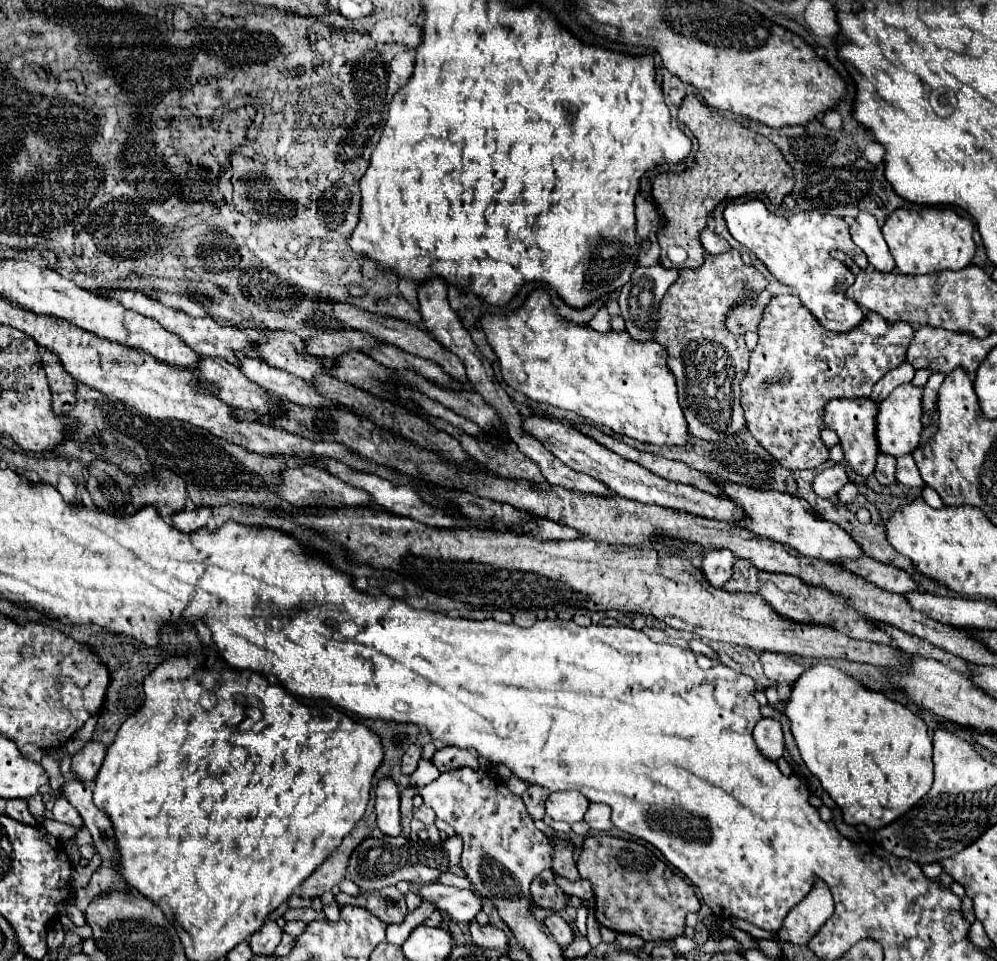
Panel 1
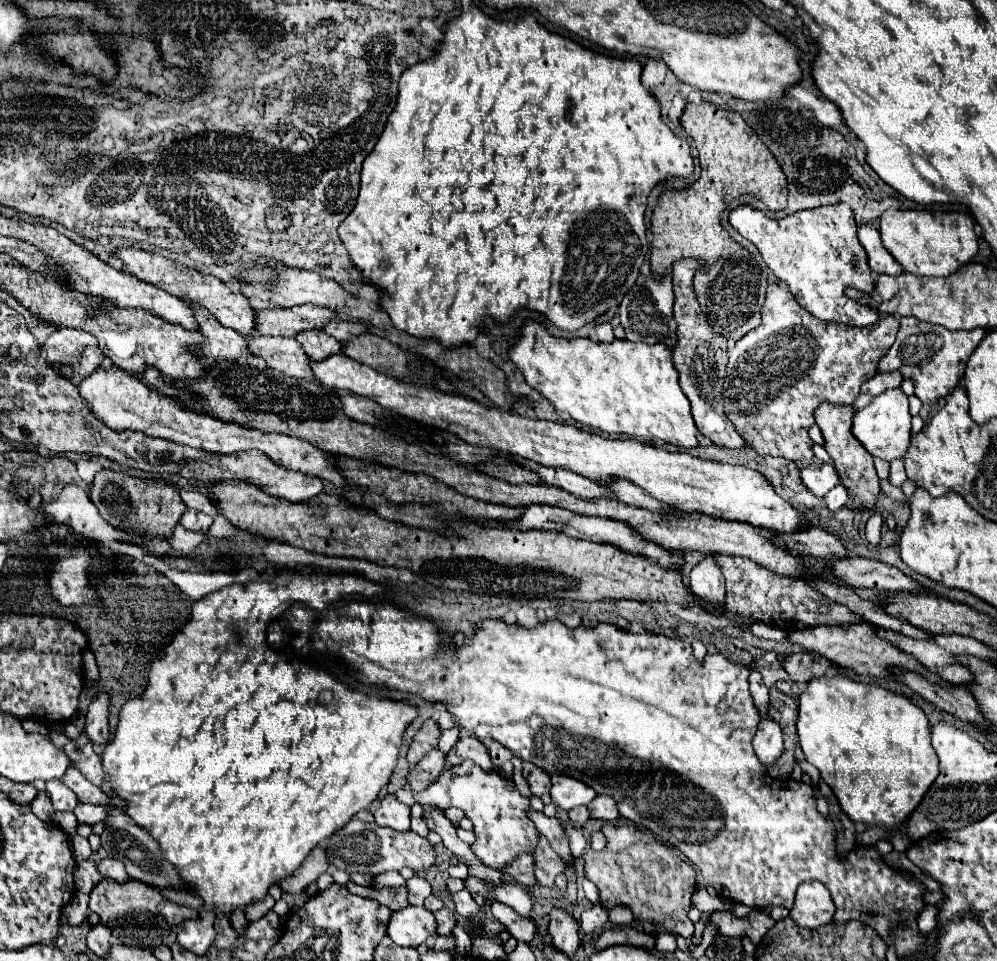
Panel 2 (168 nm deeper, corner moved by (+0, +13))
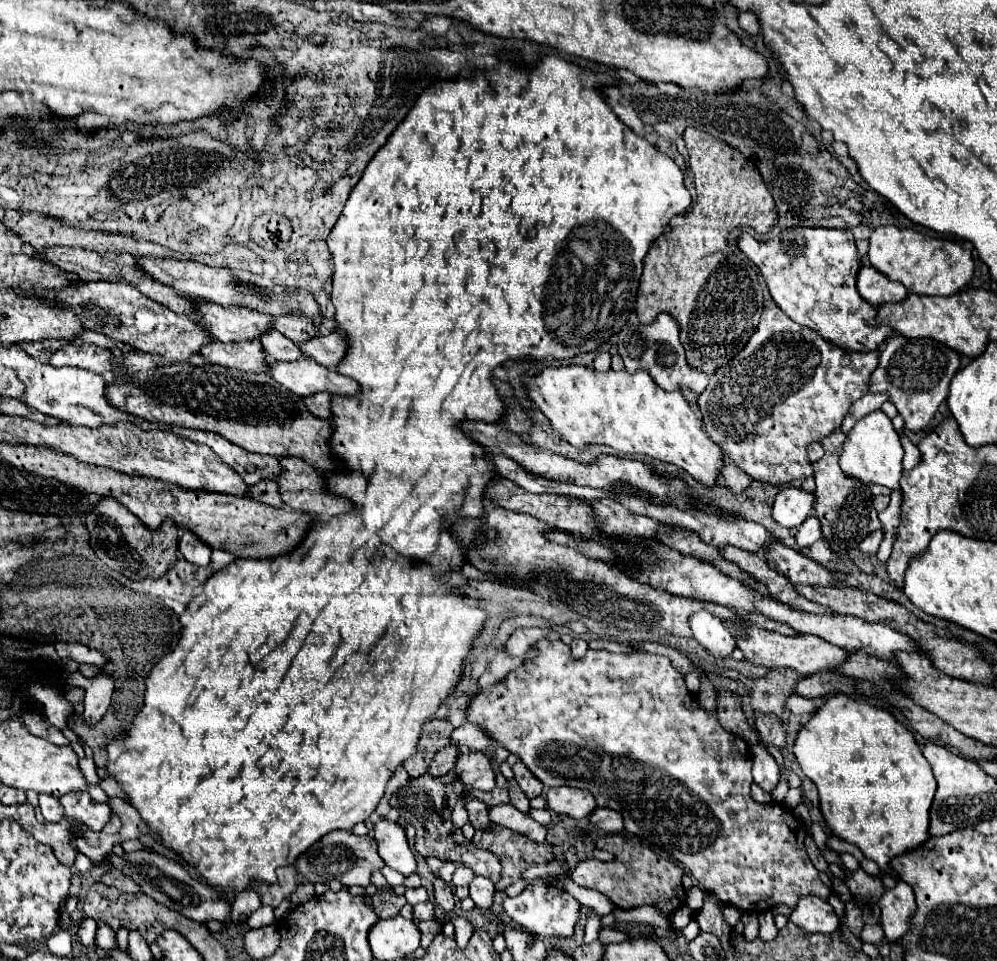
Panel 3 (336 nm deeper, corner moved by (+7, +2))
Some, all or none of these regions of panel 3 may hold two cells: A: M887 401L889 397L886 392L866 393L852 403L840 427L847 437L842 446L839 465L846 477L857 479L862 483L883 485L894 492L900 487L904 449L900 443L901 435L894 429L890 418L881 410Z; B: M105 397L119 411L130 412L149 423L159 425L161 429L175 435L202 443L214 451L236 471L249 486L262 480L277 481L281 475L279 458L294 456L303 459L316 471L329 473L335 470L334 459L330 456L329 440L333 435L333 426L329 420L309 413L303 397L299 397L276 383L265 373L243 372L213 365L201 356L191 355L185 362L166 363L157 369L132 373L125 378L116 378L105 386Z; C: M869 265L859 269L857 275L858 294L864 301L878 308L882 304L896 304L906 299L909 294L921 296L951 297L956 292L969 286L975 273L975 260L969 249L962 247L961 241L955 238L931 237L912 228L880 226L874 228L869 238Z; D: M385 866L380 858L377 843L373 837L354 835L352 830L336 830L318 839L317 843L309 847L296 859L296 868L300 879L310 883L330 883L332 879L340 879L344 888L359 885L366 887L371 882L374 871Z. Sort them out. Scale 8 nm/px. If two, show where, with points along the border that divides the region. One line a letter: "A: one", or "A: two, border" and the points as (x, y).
A: two, border (880, 410), (874, 410), (866, 414), (847, 435)
B: two, border (160, 426), (171, 424), (216, 432), (247, 450), (271, 454), (278, 458)
C: two, border (869, 265), (888, 278), (899, 282), (908, 294)
D: one

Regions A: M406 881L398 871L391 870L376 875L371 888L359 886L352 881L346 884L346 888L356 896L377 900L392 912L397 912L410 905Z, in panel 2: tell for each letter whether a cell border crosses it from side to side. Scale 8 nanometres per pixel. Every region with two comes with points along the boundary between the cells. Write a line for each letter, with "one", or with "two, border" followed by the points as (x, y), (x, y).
A: two, border (404, 886), (387, 886), (370, 888)

